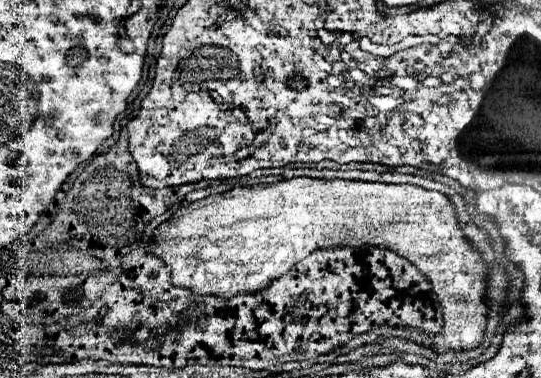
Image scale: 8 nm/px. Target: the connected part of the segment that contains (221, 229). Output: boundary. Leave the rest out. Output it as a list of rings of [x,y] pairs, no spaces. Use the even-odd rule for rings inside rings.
[[[293,177],[293,179],[283,179],[271,185],[245,185],[245,187],[233,187],[231,191],[219,193],[219,195],[209,195],[201,201],[189,203],[187,207],[179,207],[165,223],[161,223],[155,231],[153,231],[153,241],[149,245],[149,253],[159,257],[165,265],[169,265],[171,269],[171,285],[175,287],[183,287],[189,289],[197,295],[213,295],[213,297],[223,297],[223,299],[231,299],[237,297],[239,293],[257,293],[259,289],[265,289],[267,285],[271,285],[271,281],[279,279],[283,273],[289,273],[303,257],[311,255],[315,249],[335,249],[339,245],[349,245],[349,247],[363,247],[363,245],[375,245],[375,247],[385,247],[391,249],[393,253],[397,253],[399,257],[411,261],[431,283],[433,293],[437,295],[437,301],[443,309],[443,327],[439,333],[419,333],[419,343],[431,347],[433,351],[449,351],[449,349],[473,349],[477,345],[481,345],[483,341],[483,331],[485,331],[485,265],[479,257],[479,253],[475,253],[469,243],[465,241],[461,229],[457,227],[457,217],[455,217],[455,207],[453,203],[437,193],[437,191],[427,191],[423,187],[417,185],[387,185],[387,183],[367,183],[367,181],[347,181],[347,179],[311,179],[311,177]]]

